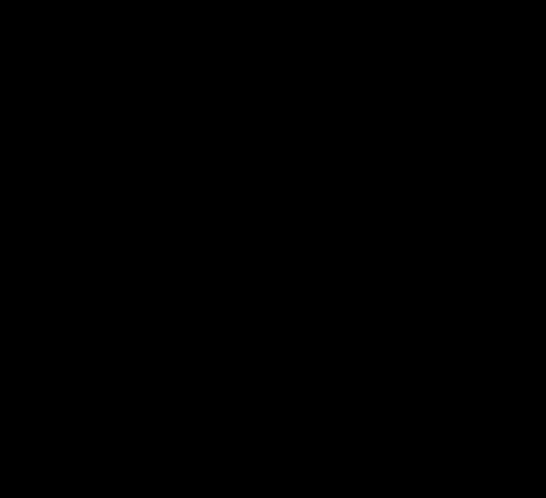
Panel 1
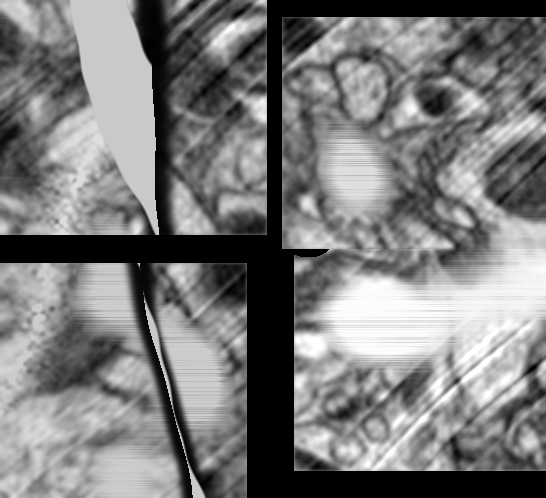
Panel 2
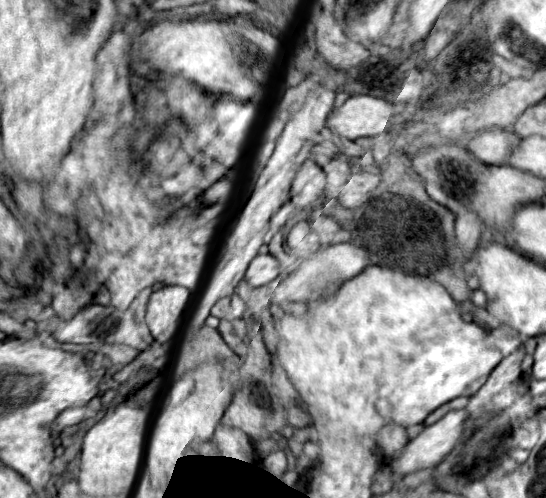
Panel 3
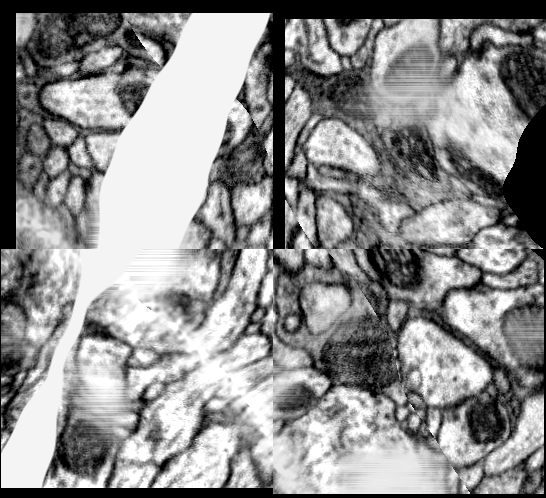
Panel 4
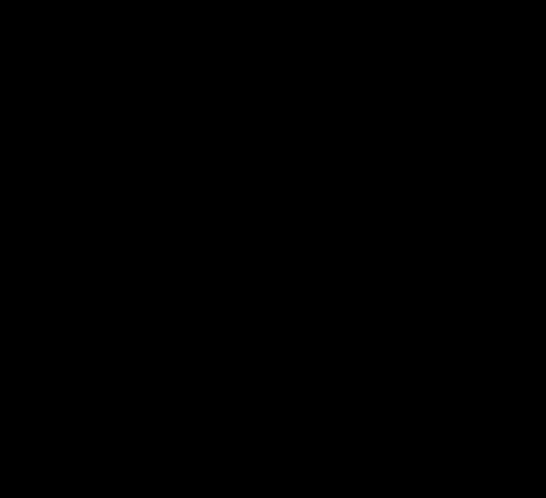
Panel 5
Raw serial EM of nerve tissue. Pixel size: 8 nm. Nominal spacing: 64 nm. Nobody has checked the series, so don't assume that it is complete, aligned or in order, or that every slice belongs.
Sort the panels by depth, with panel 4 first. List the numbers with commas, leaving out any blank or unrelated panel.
4, 3, 2

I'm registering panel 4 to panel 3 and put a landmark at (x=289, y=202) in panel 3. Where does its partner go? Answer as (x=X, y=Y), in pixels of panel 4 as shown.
(x=277, y=280)

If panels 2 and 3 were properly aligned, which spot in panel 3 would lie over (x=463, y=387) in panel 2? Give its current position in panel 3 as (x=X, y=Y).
(x=60, y=158)

